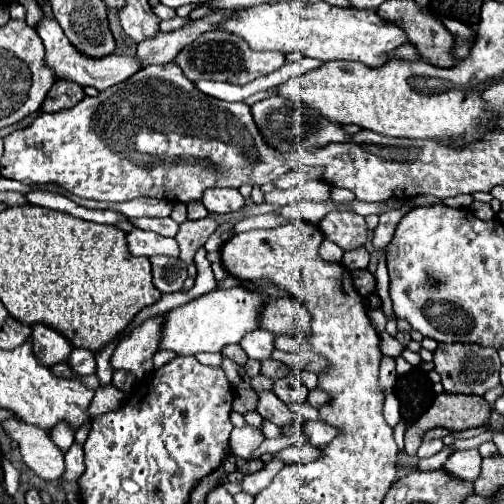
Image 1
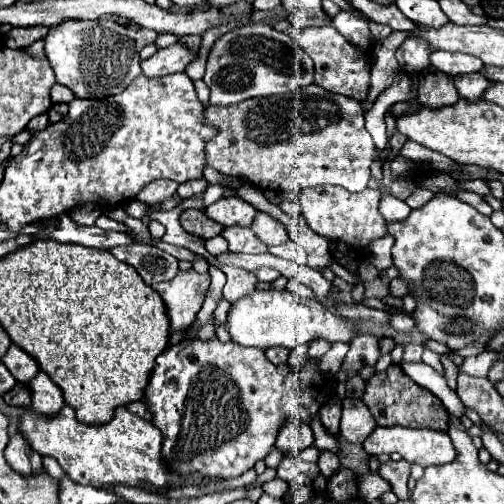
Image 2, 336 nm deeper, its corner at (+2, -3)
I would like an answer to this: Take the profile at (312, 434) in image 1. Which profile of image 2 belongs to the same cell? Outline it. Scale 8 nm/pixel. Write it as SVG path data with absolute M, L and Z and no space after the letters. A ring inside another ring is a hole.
M377 426L371 436L363 442L363 450L367 454L401 454L403 460L411 462L411 464L419 464L419 466L431 466L431 464L445 464L451 462L455 458L455 448L451 444L451 438L447 432L441 430L431 430L431 428L423 428L423 430L413 430L413 428L401 428L401 426L393 426L393 428L381 428Z

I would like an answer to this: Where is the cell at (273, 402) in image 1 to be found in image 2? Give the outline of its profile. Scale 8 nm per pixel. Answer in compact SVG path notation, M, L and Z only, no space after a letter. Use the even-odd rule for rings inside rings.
M321 450L321 452L319 452L317 466L319 466L321 474L323 474L325 478L329 478L329 476L339 468L339 458L337 458L333 452L329 452L329 450Z

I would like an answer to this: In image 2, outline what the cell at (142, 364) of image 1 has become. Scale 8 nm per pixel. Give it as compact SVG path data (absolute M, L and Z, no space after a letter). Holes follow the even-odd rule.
M195 270L179 272L173 280L155 286L155 290L161 294L165 302L171 334L183 332L191 326L203 304L207 288L209 274L197 274Z

